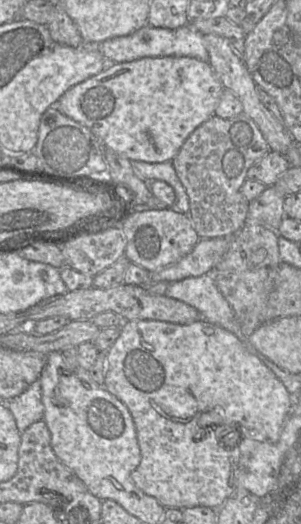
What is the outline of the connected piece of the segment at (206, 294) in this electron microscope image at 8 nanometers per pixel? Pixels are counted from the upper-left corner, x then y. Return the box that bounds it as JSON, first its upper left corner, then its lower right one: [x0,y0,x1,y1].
[165,274,259,356]

